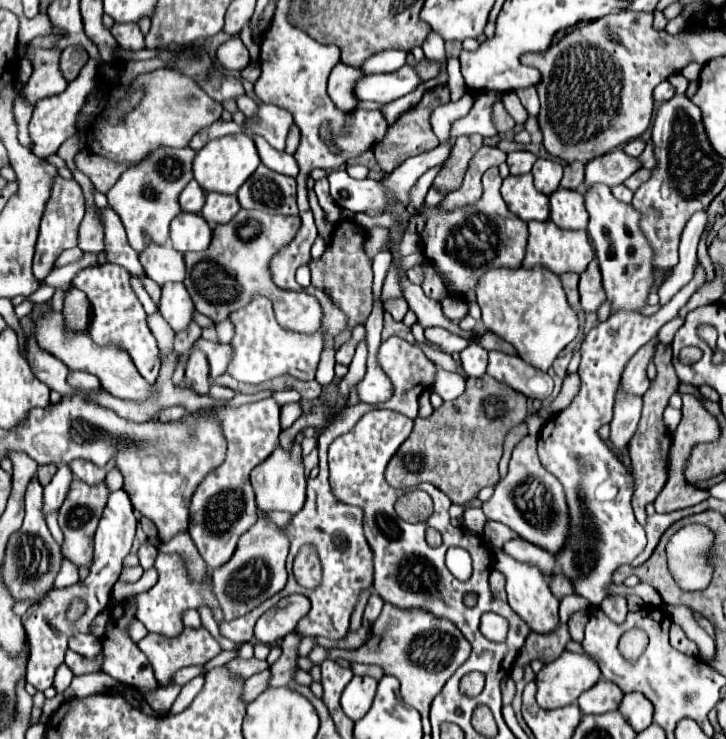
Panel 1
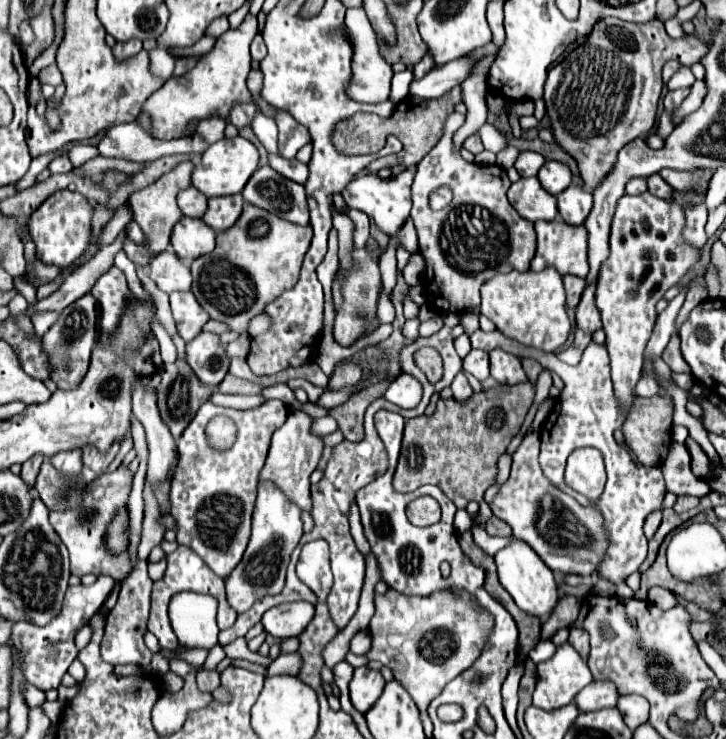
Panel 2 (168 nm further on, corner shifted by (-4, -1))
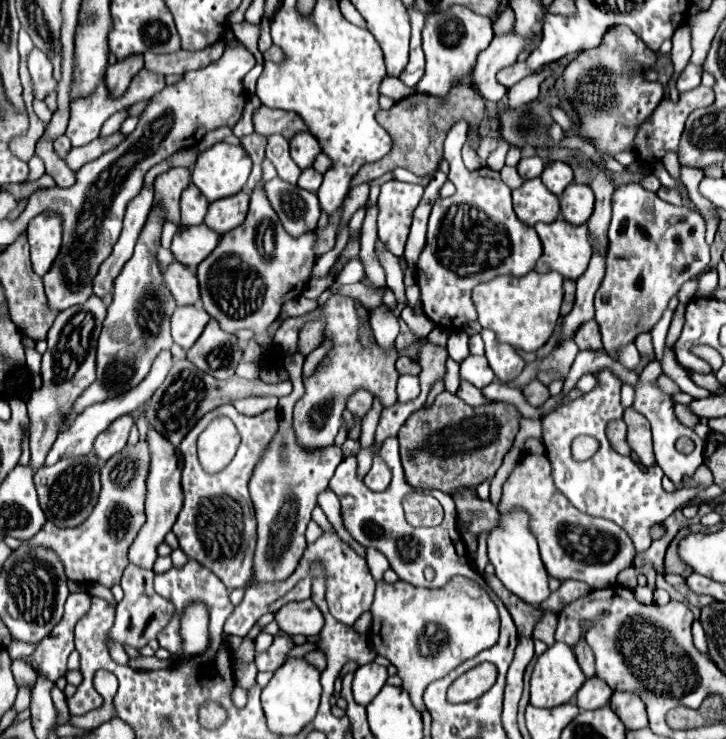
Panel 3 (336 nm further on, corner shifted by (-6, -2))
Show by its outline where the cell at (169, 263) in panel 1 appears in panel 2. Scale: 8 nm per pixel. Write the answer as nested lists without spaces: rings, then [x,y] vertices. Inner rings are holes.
[[[172,248],[156,254],[150,264],[150,278],[158,284],[158,288],[166,294],[174,290],[190,290],[192,276],[190,276],[190,264],[182,262]]]

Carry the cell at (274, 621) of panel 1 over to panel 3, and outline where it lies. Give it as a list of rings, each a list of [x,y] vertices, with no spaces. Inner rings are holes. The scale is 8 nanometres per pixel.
[[[310,599],[284,605],[280,611],[276,611],[276,621],[288,635],[312,637],[318,635],[324,627],[324,617]]]

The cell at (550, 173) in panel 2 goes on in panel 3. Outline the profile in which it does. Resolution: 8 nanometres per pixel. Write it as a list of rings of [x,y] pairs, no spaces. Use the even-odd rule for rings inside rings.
[[[550,161],[544,167],[540,179],[554,195],[560,195],[572,183],[572,169],[562,161]]]

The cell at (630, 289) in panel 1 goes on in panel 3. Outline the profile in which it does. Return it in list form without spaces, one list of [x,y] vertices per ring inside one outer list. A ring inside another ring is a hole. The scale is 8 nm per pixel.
[[[640,183],[620,185],[614,191],[608,239],[610,247],[606,257],[606,275],[596,291],[596,323],[602,333],[604,351],[616,359],[616,349],[634,341],[640,333],[650,331],[680,287],[706,269],[710,263],[710,247],[704,241],[704,221],[698,213],[684,205],[674,207],[666,201],[660,201],[656,193],[646,191]]]

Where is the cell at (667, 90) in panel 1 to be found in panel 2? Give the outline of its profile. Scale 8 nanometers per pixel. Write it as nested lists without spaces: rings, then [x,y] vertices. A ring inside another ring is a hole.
[[[684,66],[670,78],[670,82],[666,86],[668,86],[668,90],[678,90],[678,88],[688,88],[692,84],[694,84],[694,76],[692,76],[690,68]]]

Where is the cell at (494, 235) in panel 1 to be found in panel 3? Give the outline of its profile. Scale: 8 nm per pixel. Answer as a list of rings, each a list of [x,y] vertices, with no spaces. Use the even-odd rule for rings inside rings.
[[[464,121],[456,123],[444,143],[444,159],[450,165],[450,181],[456,185],[456,193],[448,199],[438,199],[432,207],[430,213],[430,221],[428,221],[428,239],[426,239],[426,247],[420,253],[418,259],[418,277],[416,283],[420,287],[422,293],[422,303],[424,307],[432,307],[432,311],[436,313],[426,313],[438,327],[456,331],[460,327],[464,327],[464,323],[476,321],[476,309],[472,305],[470,299],[470,291],[472,287],[476,287],[482,281],[494,279],[498,275],[512,275],[512,277],[522,277],[526,273],[530,273],[536,265],[536,261],[542,255],[542,243],[540,237],[536,235],[534,227],[528,227],[524,223],[520,223],[520,219],[516,217],[514,209],[512,209],[512,197],[510,197],[510,189],[504,185],[504,181],[500,179],[500,173],[482,167],[478,171],[468,171],[462,163],[461,150],[467,139],[468,127]]]

